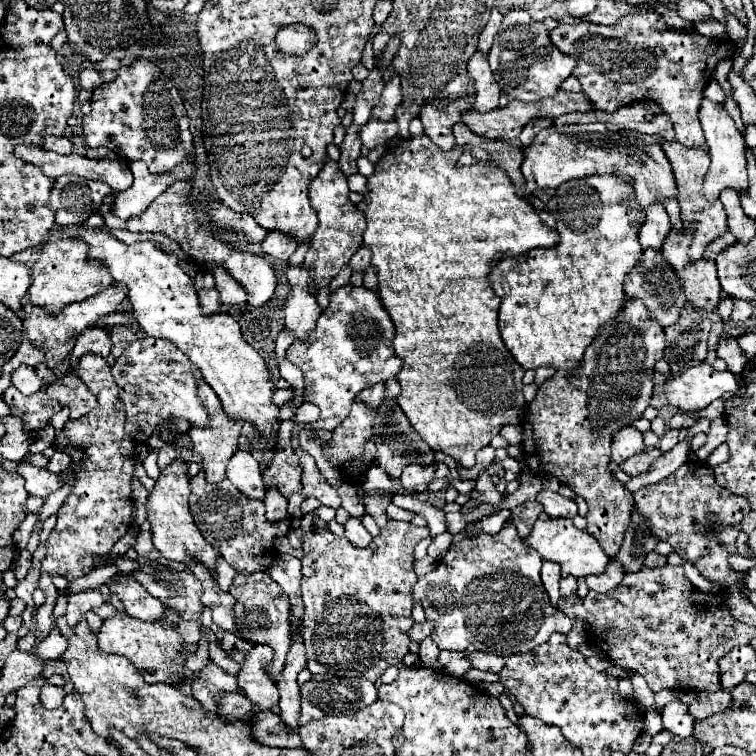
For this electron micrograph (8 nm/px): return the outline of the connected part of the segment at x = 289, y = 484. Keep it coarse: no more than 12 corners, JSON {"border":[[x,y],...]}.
{"border":[[294,421],[280,423],[273,462],[263,482],[277,480],[283,496],[301,492],[297,454],[291,446]]}

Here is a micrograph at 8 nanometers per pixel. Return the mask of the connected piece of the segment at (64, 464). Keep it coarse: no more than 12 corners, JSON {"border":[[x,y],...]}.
{"border":[[55,452],[49,459],[48,471],[58,474],[71,464],[63,452]]}

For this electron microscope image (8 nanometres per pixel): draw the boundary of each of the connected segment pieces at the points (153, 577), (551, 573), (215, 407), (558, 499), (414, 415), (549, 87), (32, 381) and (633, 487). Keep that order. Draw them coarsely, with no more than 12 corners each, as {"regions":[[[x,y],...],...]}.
{"regions":[[[165,564],[133,572],[185,620],[203,612],[201,582]],[[543,562],[543,586],[555,606],[559,600],[561,568]],[[205,380],[197,382],[205,428],[191,426],[207,482],[225,478],[241,422],[223,412]],[[541,490],[537,500],[549,518],[575,518],[577,504]],[[389,146],[357,204],[401,410],[471,468],[521,424],[493,256],[559,234],[483,148]],[[527,10],[503,16],[489,64],[511,100],[555,96],[577,60]],[[31,366],[13,372],[13,386],[27,396],[39,392],[41,382]],[[689,442],[657,458],[647,472],[625,482],[629,492],[671,476],[687,462]]]}

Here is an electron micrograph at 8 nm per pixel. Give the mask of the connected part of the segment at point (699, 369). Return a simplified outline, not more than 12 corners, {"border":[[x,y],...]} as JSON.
{"border":[[705,362],[667,378],[669,404],[699,412],[737,390],[731,372]]}

